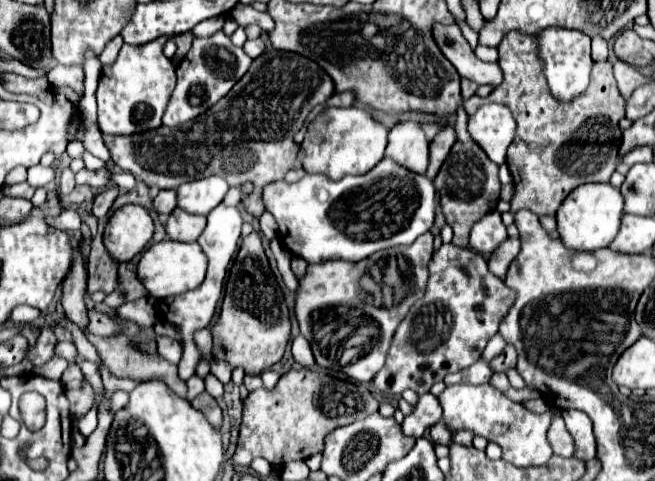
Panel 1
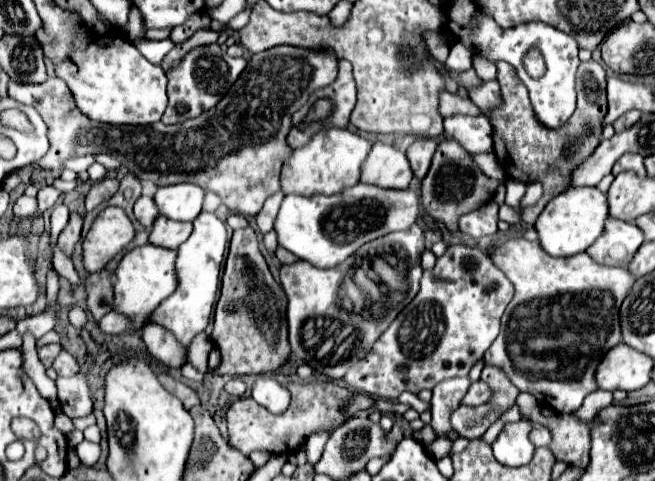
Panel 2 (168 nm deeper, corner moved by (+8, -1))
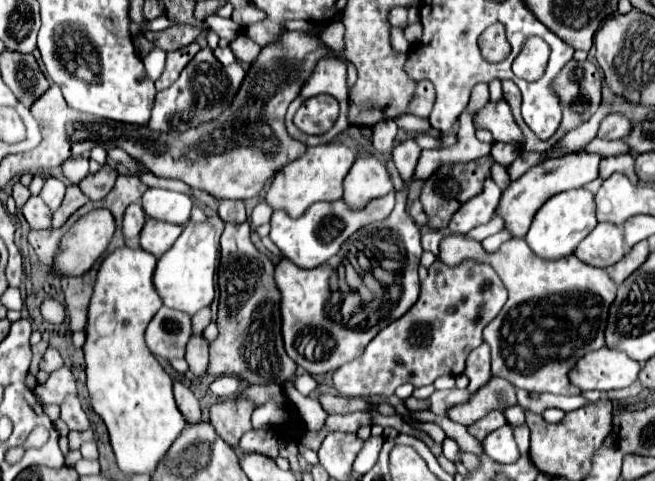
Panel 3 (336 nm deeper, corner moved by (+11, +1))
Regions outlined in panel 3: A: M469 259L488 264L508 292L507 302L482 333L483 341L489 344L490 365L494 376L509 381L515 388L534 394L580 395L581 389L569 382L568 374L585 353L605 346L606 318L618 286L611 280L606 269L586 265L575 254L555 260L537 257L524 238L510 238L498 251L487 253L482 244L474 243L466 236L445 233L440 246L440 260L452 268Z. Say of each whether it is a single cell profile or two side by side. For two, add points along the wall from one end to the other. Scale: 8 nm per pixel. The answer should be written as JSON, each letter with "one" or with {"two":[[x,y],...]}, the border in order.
{"A":"one"}

